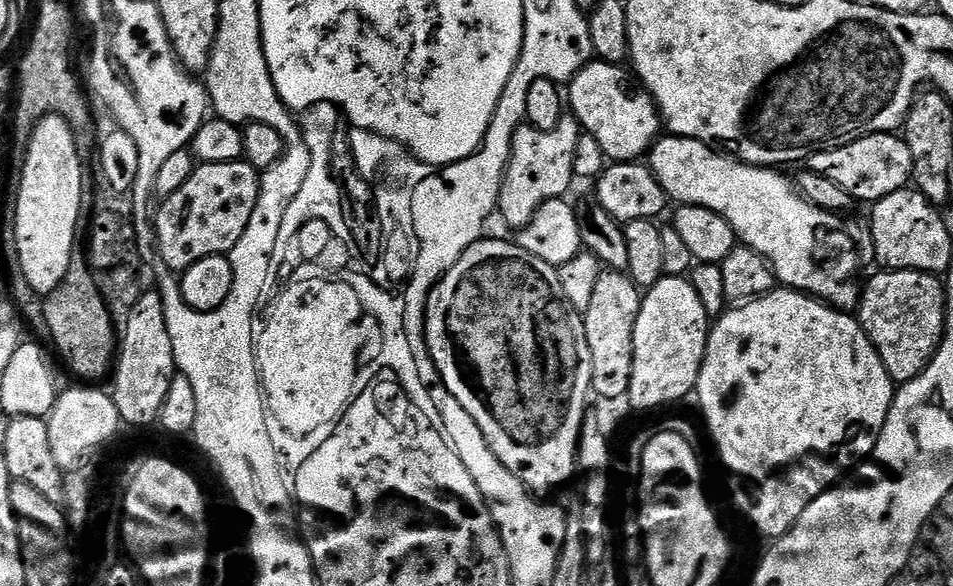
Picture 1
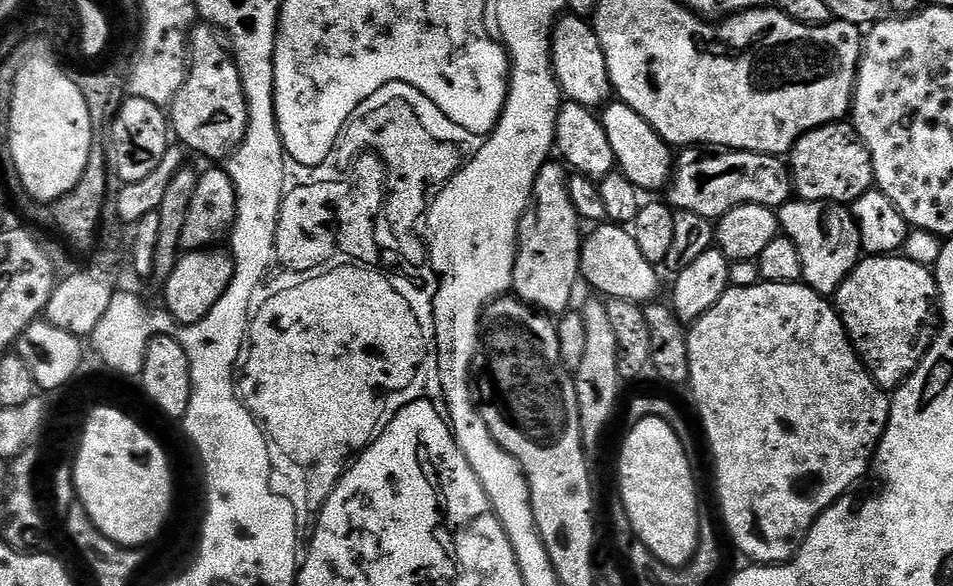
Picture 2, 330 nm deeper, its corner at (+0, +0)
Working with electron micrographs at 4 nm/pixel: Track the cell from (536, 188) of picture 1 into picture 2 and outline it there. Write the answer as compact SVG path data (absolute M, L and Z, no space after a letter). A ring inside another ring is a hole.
M549 162L542 166L542 170L538 170L538 178L532 187L532 201L528 203L527 210L524 211L524 216L520 219L520 233L516 236L516 261L514 262L514 274L512 275L511 291L514 293L515 299L523 300L525 304L531 304L533 308L545 313L563 314L569 311L572 300L572 291L576 288L576 280L581 279L580 275L580 245L582 243L582 221L580 216L574 210L574 202L570 202L570 192L568 190L569 173L566 171L565 165L560 162Z

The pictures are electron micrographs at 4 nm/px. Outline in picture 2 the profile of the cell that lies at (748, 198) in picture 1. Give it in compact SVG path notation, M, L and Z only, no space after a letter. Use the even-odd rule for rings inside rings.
M623 102L609 103L603 109L602 123L610 138L619 171L630 178L641 193L656 192L659 188L661 191L672 177L674 152L669 144L630 105Z

